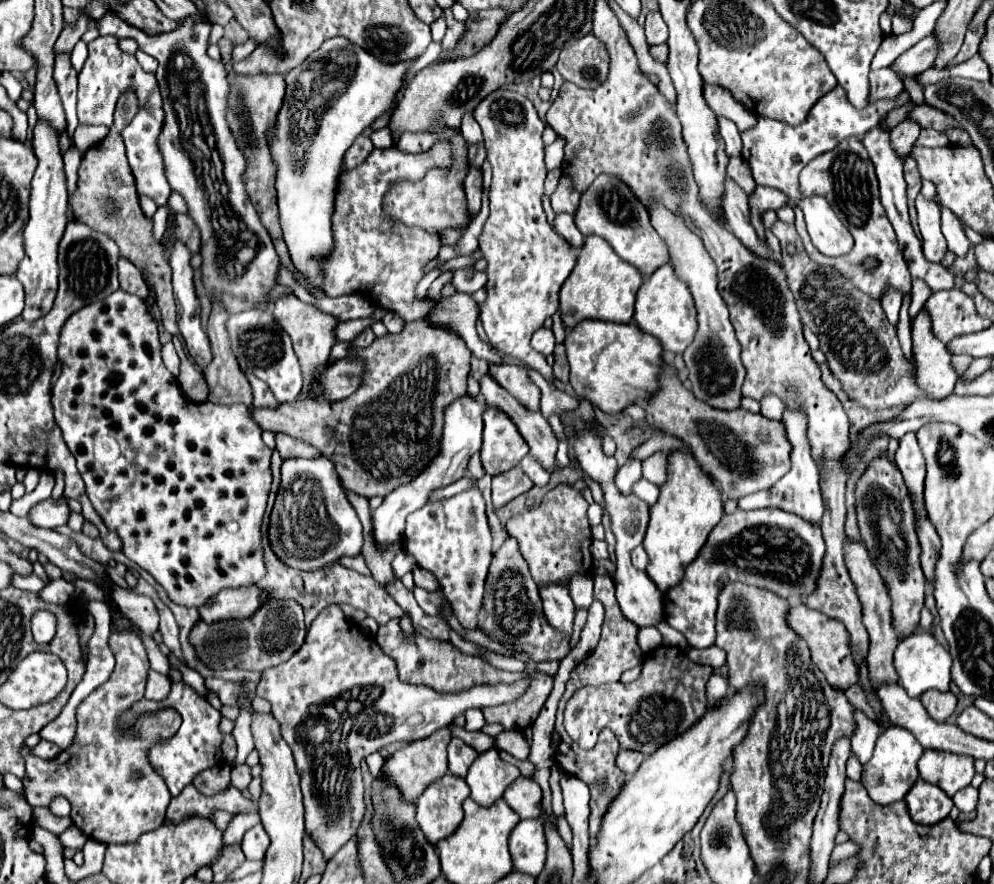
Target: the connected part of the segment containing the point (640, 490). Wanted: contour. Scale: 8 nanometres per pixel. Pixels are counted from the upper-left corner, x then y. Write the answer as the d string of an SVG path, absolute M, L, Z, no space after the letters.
M641 478L641 480L635 484L633 494L635 494L635 496L639 496L639 498L643 498L643 500L645 500L645 502L649 502L649 504L655 504L655 502L657 502L657 498L659 498L659 488L657 488L655 484L647 482L645 478Z

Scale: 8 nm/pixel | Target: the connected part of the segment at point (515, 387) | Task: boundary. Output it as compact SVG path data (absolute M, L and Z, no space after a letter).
M491 364L489 374L493 380L497 380L511 396L521 400L523 406L527 406L533 412L539 412L539 398L541 392L539 388L531 382L527 368L525 366L515 366L515 364Z

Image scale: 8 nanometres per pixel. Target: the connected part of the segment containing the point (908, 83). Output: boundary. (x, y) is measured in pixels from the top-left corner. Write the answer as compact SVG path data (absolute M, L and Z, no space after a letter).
M905 78L905 80L903 80L903 84L905 84L905 90L911 94L911 100L913 100L913 102L917 102L917 104L925 104L921 88L919 88L917 84L913 84L913 82L915 82L915 78Z

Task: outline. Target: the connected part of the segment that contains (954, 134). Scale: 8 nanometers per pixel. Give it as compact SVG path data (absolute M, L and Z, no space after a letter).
M961 128L947 130L945 134L947 134L949 142L951 142L951 144L955 144L955 146L969 146L969 144L971 144L971 138L969 138L969 134L967 134L965 130L961 130Z

